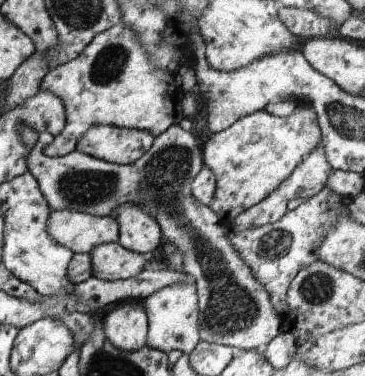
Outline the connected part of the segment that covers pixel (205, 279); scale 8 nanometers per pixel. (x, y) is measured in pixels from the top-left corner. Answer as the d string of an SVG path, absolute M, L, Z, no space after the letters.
M173 124L158 136L137 161L117 165L106 162L76 149L61 157L46 156L33 146L26 159L28 171L37 180L41 193L51 211L71 210L92 216L113 216L124 204L139 206L160 225L164 241L169 241L182 253L182 267L194 277L198 295L199 335L201 342L223 344L239 349L256 349L273 341L284 330L282 317L270 300L267 288L253 275L251 268L239 257L228 238L229 227L209 207L199 203L192 194L192 183L204 166L202 148L197 144L193 131L185 131Z

